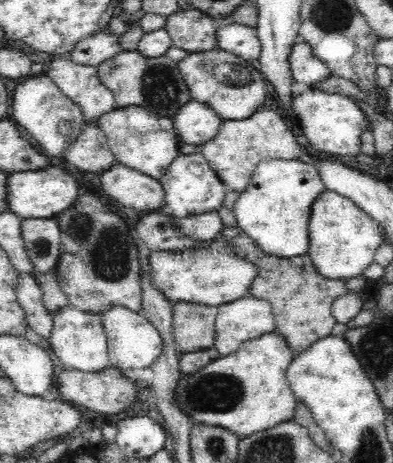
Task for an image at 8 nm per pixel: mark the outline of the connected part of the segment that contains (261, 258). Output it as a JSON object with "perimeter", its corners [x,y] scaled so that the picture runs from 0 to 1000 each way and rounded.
{"perimeter":[[[570,492],[560,518],[595,538],[606,559],[631,562],[656,581],[656,592],[634,618],[636,639],[687,654],[697,687],[707,698],[700,715],[723,732],[728,749],[748,765],[781,758],[809,734],[845,724],[855,689],[845,678],[845,657],[855,644],[885,633],[880,607],[824,600],[796,577],[784,546],[743,559],[707,559],[677,551],[613,495]]]}

